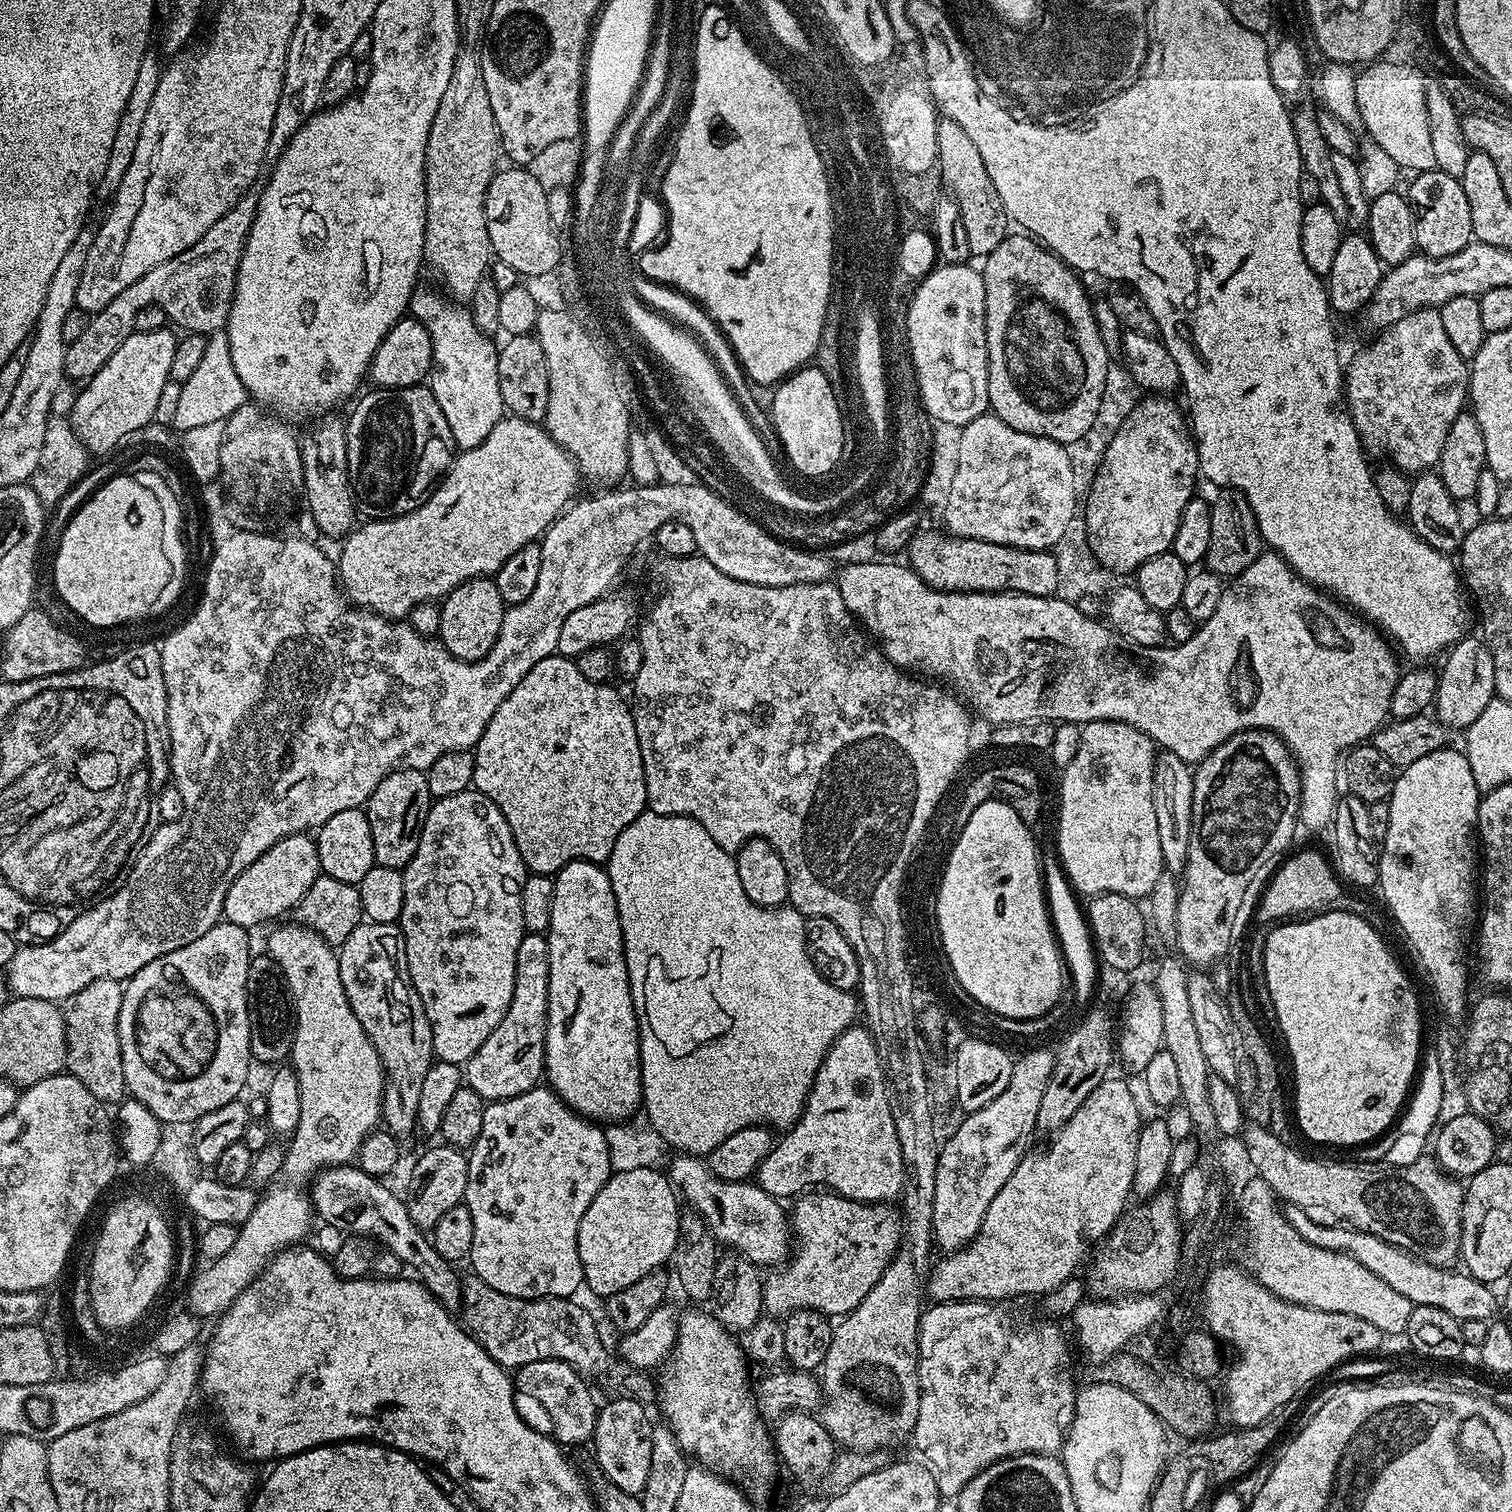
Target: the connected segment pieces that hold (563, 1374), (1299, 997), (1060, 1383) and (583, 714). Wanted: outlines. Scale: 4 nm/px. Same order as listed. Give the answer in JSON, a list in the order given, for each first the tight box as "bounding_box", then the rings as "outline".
[{"bounding_box":[514,1360,598,1446],"outline":[[[546,1360],[530,1362],[524,1365],[514,1376],[514,1402],[518,1414],[536,1432],[541,1432],[544,1436],[550,1436],[557,1444],[569,1446],[568,1444],[587,1445],[594,1434],[596,1425],[596,1414],[598,1403],[592,1397],[592,1392],[588,1389],[589,1381],[579,1374],[572,1365],[566,1361]]]},{"bounding_box":[1264,910,1422,1146],"outline":[[[1324,910],[1319,914],[1309,915],[1307,918],[1297,919],[1295,922],[1284,922],[1269,934],[1264,943],[1264,962],[1265,962],[1265,978],[1266,986],[1269,987],[1270,997],[1273,998],[1274,1010],[1277,1012],[1275,1023],[1280,1026],[1279,1034],[1282,1040],[1290,1044],[1290,1052],[1296,1055],[1297,1069],[1298,1069],[1298,1090],[1296,1091],[1295,1100],[1300,1109],[1296,1112],[1296,1120],[1300,1123],[1300,1128],[1313,1140],[1316,1144],[1356,1144],[1355,1146],[1364,1146],[1369,1142],[1375,1141],[1377,1138],[1384,1136],[1397,1123],[1398,1117],[1401,1115],[1402,1109],[1405,1107],[1406,1101],[1410,1096],[1410,1089],[1413,1087],[1414,1081],[1417,1079],[1418,1065],[1421,1063],[1422,1055],[1422,1031],[1420,1032],[1420,1004],[1416,1001],[1416,992],[1412,989],[1412,984],[1408,981],[1406,973],[1400,969],[1400,964],[1394,957],[1388,953],[1386,945],[1380,941],[1380,936],[1363,920],[1360,916],[1355,916],[1352,912],[1332,912],[1336,910]]]},{"bounding_box":[910,1300,1078,1497],"outline":[[[953,1300],[951,1302],[936,1302],[933,1308],[923,1313],[920,1318],[920,1361],[918,1374],[920,1375],[920,1405],[918,1406],[918,1422],[914,1426],[910,1440],[916,1443],[920,1451],[919,1459],[931,1469],[936,1476],[937,1490],[941,1497],[959,1497],[963,1488],[982,1470],[986,1470],[994,1462],[1005,1460],[1011,1456],[1025,1456],[1026,1454],[1042,1454],[1050,1456],[1059,1453],[1064,1447],[1068,1435],[1068,1428],[1072,1425],[1076,1410],[1076,1393],[1078,1384],[1072,1381],[1069,1369],[1072,1366],[1072,1356],[1068,1353],[1068,1344],[1060,1333],[1055,1319],[1032,1320],[1027,1324],[1020,1316],[1000,1302],[987,1300]]]},{"bounding_box":[472,654,648,876],"outline":[[[559,654],[542,658],[538,666],[530,669],[530,674],[506,694],[502,706],[494,710],[494,718],[486,726],[482,738],[474,749],[474,770],[472,771],[472,784],[475,791],[486,794],[502,810],[506,822],[512,831],[514,842],[518,846],[518,854],[522,854],[522,862],[529,873],[537,876],[552,876],[561,872],[572,860],[588,860],[592,864],[603,865],[610,858],[614,850],[614,842],[618,842],[618,834],[634,822],[648,808],[648,795],[646,794],[646,778],[642,766],[642,750],[638,746],[638,730],[632,717],[629,701],[620,697],[620,692],[612,684],[599,684],[590,682],[585,678],[582,670],[578,670],[575,659]]]}]

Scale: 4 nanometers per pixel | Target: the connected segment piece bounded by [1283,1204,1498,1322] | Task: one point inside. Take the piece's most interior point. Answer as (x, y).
(1462, 1296)

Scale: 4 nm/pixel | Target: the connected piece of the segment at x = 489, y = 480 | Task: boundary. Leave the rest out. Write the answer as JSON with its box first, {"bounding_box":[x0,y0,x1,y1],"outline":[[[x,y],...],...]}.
{"bounding_box":[338,414,582,618],"outline":[[[511,414],[505,415],[504,419],[498,422],[498,426],[494,426],[494,430],[490,430],[490,435],[486,437],[486,442],[482,442],[482,446],[465,448],[453,459],[448,471],[443,473],[442,479],[431,489],[427,499],[420,503],[413,512],[395,516],[389,520],[369,519],[364,522],[368,524],[362,526],[360,524],[352,528],[343,537],[342,543],[344,545],[340,548],[340,560],[338,556],[340,586],[343,588],[345,596],[353,604],[366,608],[369,612],[376,612],[380,616],[389,618],[407,617],[408,612],[414,610],[414,606],[418,606],[418,602],[439,601],[450,595],[462,582],[473,580],[479,576],[495,577],[496,571],[502,566],[502,562],[506,562],[506,558],[510,558],[510,554],[522,550],[522,546],[539,541],[548,531],[548,527],[559,518],[560,513],[573,503],[574,497],[577,495],[577,493],[575,494],[576,487],[579,486],[580,480],[582,481],[582,473],[576,465],[576,459],[565,448],[558,446],[558,442],[554,442],[554,438],[548,433],[547,428],[534,421],[526,421]]]}

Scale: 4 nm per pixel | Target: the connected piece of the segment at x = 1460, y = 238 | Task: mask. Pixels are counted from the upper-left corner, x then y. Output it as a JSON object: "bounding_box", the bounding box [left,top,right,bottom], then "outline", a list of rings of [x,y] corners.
{"bounding_box":[1406,172,1473,256],"outline":[[[1422,172],[1406,189],[1406,195],[1416,213],[1416,246],[1425,256],[1458,254],[1467,244],[1473,243],[1470,222],[1470,202],[1462,190],[1459,179],[1445,172]]]}

